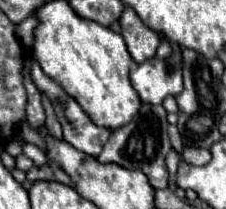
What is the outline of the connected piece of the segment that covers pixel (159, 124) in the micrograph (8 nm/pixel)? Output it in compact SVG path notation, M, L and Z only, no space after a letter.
M142 103L136 117L130 123L118 127L110 135L110 139L106 141L106 145L104 145L102 153L98 155L98 159L102 163L120 163L122 167L144 171L154 189L166 189L168 187L168 169L166 169L164 157L168 155L170 149L172 149L172 145L168 141L166 109L162 105Z

